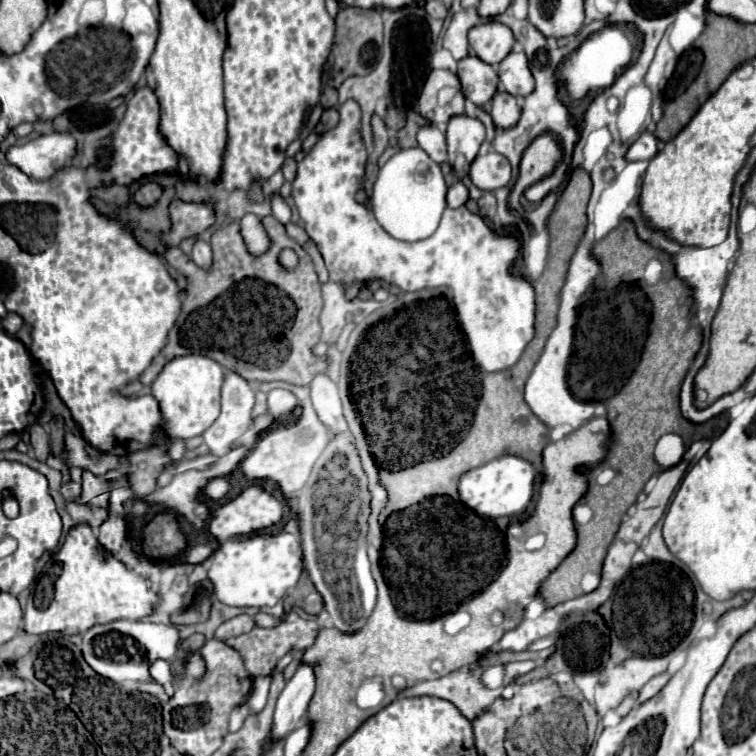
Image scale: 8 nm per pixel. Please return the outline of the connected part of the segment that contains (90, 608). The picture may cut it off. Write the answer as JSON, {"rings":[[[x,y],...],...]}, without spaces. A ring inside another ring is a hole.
{"rings":[[[80,523],[70,529],[64,545],[56,553],[56,561],[62,567],[54,583],[54,599],[44,607],[44,603],[28,601],[24,609],[24,631],[30,635],[42,633],[84,633],[98,623],[110,623],[118,619],[140,619],[152,613],[158,603],[158,595],[150,591],[150,581],[128,571],[116,557],[100,551],[94,531]]]}

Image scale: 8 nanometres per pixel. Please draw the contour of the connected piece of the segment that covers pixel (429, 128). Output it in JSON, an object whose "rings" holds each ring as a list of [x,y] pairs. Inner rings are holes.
{"rings":[[[424,125],[418,131],[418,145],[434,159],[436,163],[446,161],[446,139],[436,125]]]}

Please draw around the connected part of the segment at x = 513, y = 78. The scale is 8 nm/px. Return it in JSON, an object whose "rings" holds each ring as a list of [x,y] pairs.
{"rings":[[[512,51],[508,57],[498,65],[498,77],[502,87],[512,95],[528,95],[534,91],[534,79],[528,69],[528,59],[524,51]]]}

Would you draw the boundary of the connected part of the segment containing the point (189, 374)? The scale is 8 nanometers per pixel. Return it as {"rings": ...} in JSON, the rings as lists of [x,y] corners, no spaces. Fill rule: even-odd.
{"rings":[[[182,355],[164,365],[152,383],[152,395],[160,405],[164,431],[170,439],[190,439],[202,435],[218,419],[222,381],[222,365],[202,355]]]}

